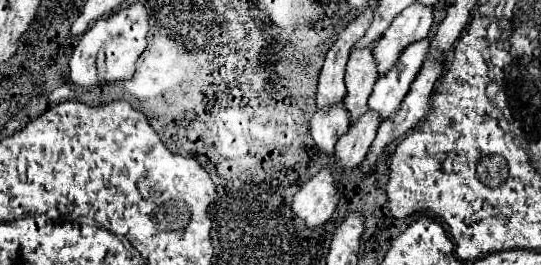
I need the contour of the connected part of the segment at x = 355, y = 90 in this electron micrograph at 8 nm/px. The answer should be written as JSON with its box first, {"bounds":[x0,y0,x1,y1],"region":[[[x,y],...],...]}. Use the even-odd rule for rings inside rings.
{"bounds":[344,43,378,127],"region":[[[372,43],[370,47],[366,47],[366,49],[356,49],[356,51],[350,55],[348,65],[346,65],[346,75],[344,75],[344,83],[346,83],[344,105],[346,105],[348,113],[350,113],[350,127],[360,119],[362,113],[368,111],[366,101],[368,101],[368,97],[370,97],[370,91],[372,91],[376,79],[378,79],[376,63],[374,63],[374,59],[372,59],[372,47],[374,47],[374,43]]]}

